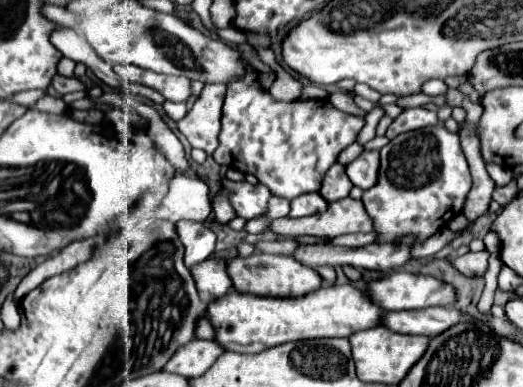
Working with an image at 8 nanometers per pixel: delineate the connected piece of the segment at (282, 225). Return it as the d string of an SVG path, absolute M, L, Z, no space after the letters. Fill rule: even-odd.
M351 197L339 199L329 205L321 215L311 215L303 219L277 219L269 223L269 231L287 237L313 235L313 237L339 237L347 233L371 233L373 223L361 201Z

